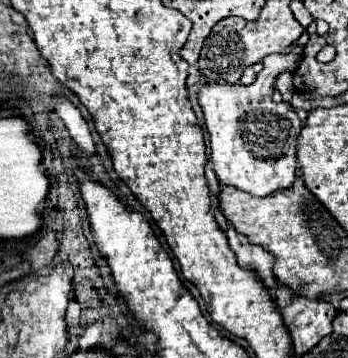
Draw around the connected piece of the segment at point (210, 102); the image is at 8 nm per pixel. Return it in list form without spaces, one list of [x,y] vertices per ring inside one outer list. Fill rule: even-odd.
[[[293,46],[287,54],[271,54],[263,58],[263,70],[249,86],[243,84],[203,84],[199,88],[199,106],[203,108],[205,126],[211,138],[211,162],[219,182],[235,186],[253,196],[269,196],[275,190],[289,188],[295,180],[297,158],[295,146],[301,132],[297,112],[285,104],[275,104],[271,94],[275,78],[281,72],[293,72],[301,62],[301,46]]]

